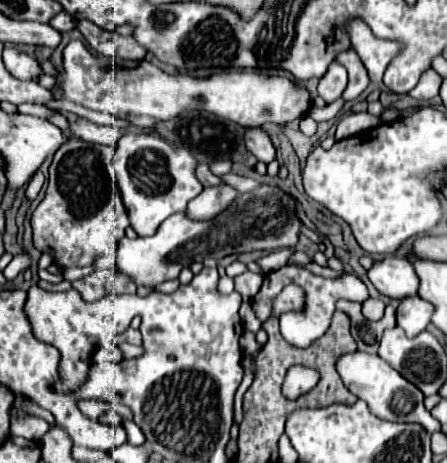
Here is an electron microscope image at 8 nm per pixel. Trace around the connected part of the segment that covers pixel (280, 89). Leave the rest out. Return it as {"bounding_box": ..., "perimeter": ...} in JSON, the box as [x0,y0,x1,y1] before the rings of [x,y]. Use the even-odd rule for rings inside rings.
{"bounding_box":[59,40,311,128],"perimeter":[[[73,40],[63,50],[63,68],[61,68],[59,90],[65,100],[87,106],[91,110],[109,112],[113,116],[119,116],[119,112],[121,112],[121,118],[135,114],[135,116],[151,116],[155,120],[171,120],[171,118],[177,118],[181,112],[197,110],[197,108],[205,110],[205,112],[213,112],[215,116],[237,122],[245,128],[259,128],[263,124],[287,124],[287,122],[293,122],[295,118],[301,118],[307,112],[307,108],[311,106],[309,94],[303,88],[299,88],[295,82],[281,78],[275,72],[270,76],[265,72],[266,70],[259,69],[230,68],[216,72],[209,78],[191,78],[185,74],[167,74],[147,60],[137,60],[135,68],[99,66],[99,60],[85,48],[85,44],[81,40]]]}

